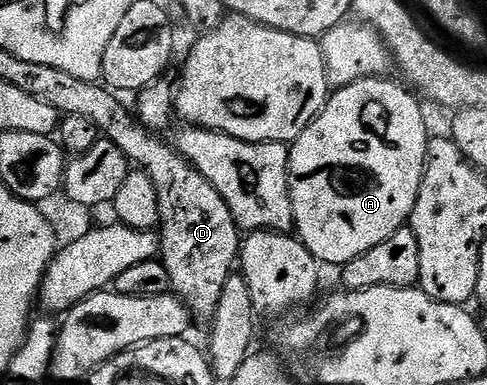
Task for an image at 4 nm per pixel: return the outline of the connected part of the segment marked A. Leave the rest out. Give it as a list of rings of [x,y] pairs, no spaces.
[[[388,76],[368,77],[367,79],[359,79],[350,85],[334,88],[330,92],[325,106],[321,108],[321,114],[289,145],[289,194],[293,204],[295,233],[307,247],[307,251],[311,251],[313,258],[322,266],[340,267],[351,259],[359,259],[359,255],[371,251],[371,247],[379,247],[379,243],[391,239],[391,235],[406,228],[407,222],[412,218],[415,199],[419,195],[419,183],[425,174],[425,156],[427,155],[431,130],[429,130],[428,123],[425,122],[425,113],[421,110],[420,103],[416,101],[418,98],[400,80],[397,80],[398,82],[389,80]]]

